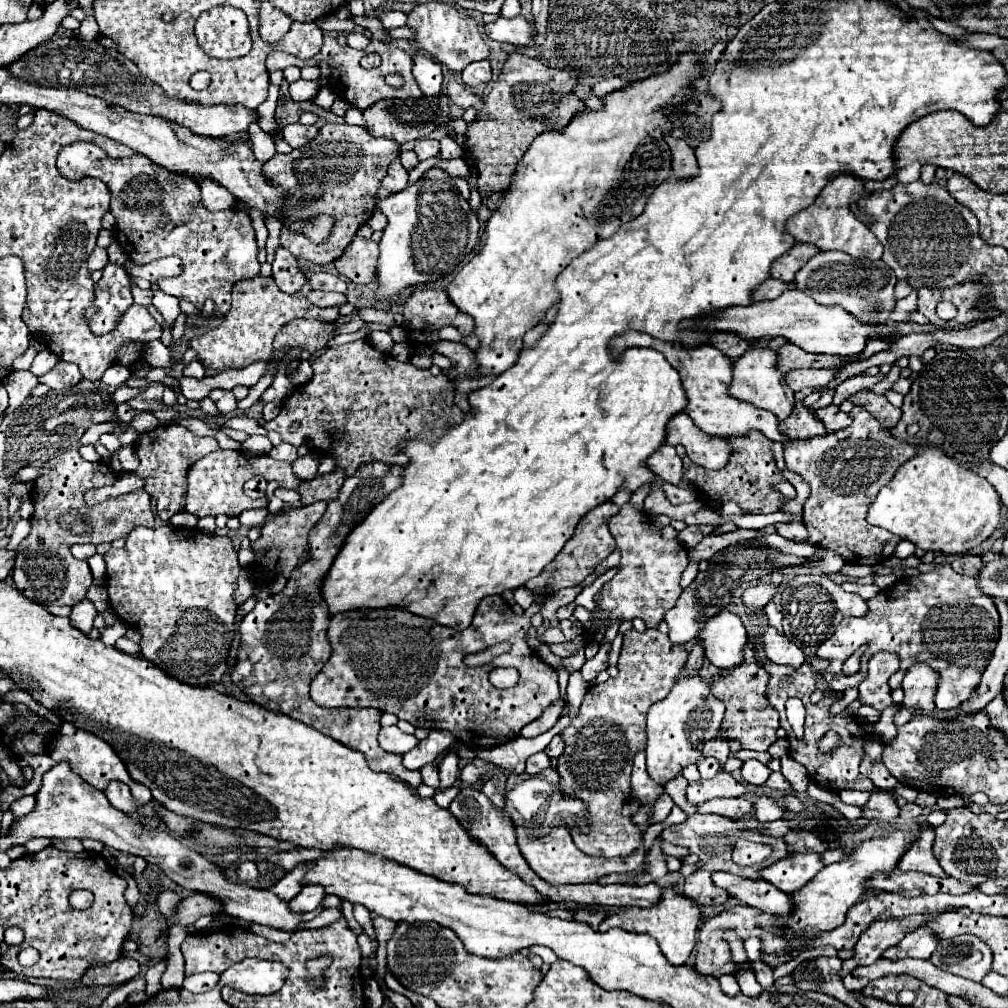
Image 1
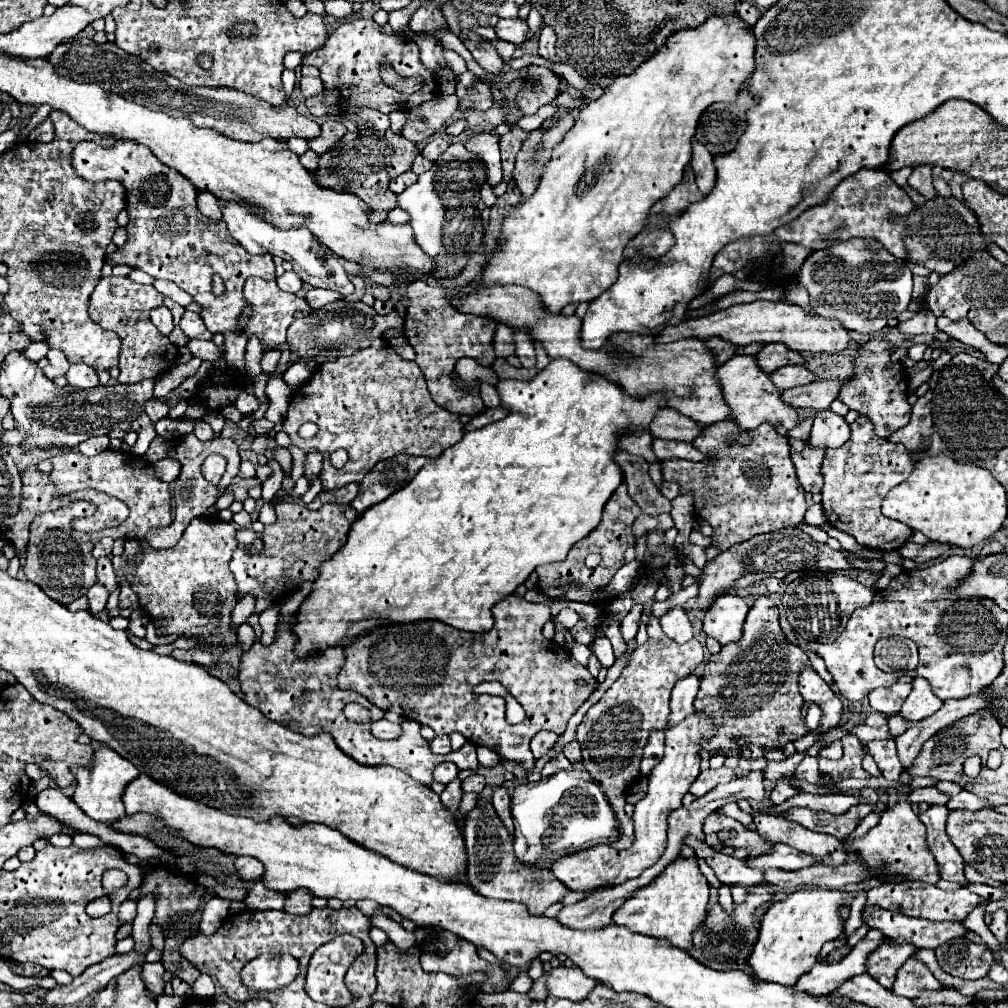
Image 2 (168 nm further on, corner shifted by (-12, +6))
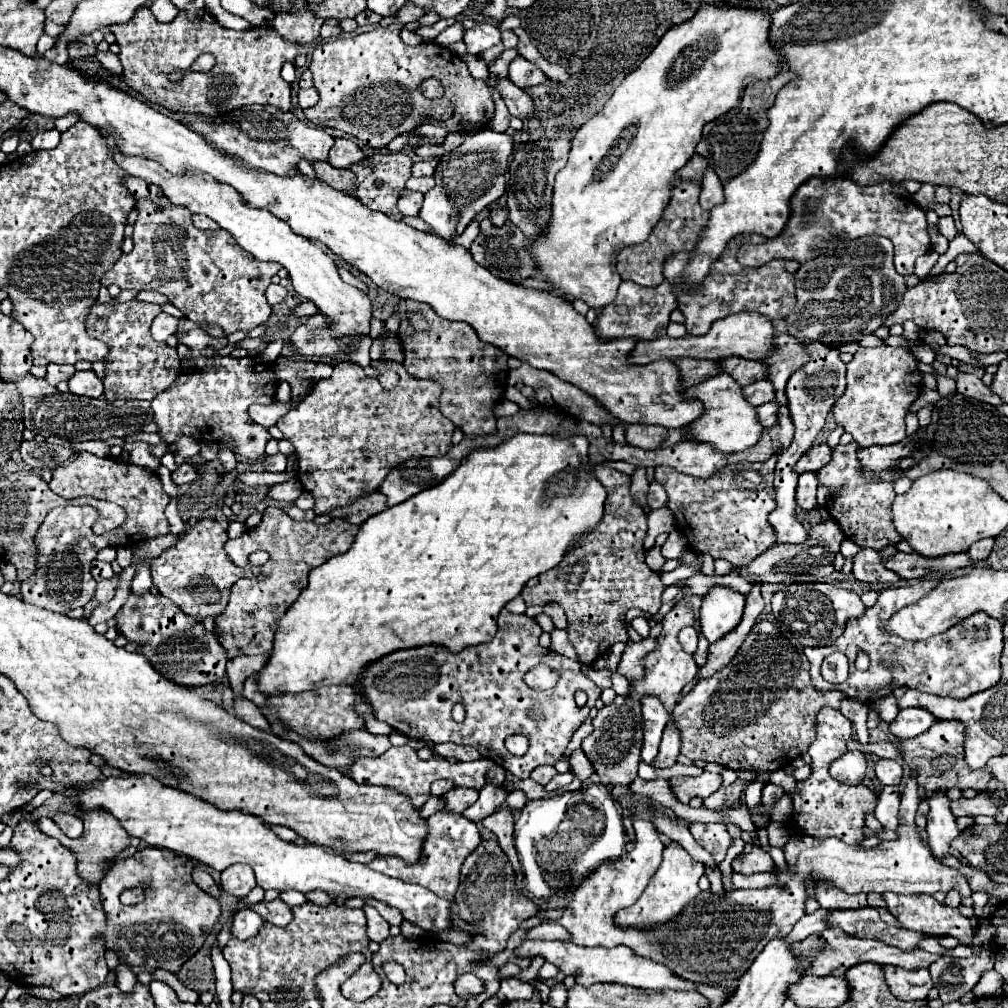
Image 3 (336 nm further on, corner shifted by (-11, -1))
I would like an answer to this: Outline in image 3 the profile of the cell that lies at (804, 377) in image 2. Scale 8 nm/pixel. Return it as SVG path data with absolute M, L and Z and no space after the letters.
M770 380L754 382L750 386L744 386L744 390L746 390L746 398L750 398L750 402L754 402L754 406L774 400L774 386Z

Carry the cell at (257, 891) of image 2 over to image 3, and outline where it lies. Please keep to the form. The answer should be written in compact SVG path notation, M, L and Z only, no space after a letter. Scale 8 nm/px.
M244 908L244 910L238 910L238 912L234 914L232 934L234 934L236 938L246 940L246 938L254 936L254 934L260 930L262 924L264 924L264 918L262 918L258 912L254 912L254 910L250 910L250 908Z

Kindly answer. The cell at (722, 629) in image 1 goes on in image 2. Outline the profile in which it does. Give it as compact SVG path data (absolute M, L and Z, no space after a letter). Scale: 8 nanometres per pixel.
M723 593L703 617L703 631L707 637L715 637L721 645L733 643L741 637L743 623L747 617L749 605L737 593Z

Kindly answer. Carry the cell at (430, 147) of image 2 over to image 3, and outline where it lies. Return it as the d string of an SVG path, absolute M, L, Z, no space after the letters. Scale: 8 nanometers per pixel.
M430 158L430 160L416 162L416 164L412 166L412 176L432 176L436 164L438 164L438 158Z

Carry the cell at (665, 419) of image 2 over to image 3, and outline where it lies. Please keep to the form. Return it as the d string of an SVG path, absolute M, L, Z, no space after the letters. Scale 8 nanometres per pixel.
M630 424L626 428L626 440L628 444L632 446L638 446L638 448L658 448L662 446L662 442L666 440L668 436L668 430L662 428L662 426L646 426L646 424Z

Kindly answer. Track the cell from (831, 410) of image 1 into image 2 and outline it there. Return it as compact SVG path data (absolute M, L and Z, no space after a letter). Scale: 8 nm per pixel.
M829 409L819 411L813 421L813 429L807 439L807 445L815 447L815 449L817 447L835 449L835 447L841 447L849 439L849 433L851 433L851 429L843 417L835 415Z

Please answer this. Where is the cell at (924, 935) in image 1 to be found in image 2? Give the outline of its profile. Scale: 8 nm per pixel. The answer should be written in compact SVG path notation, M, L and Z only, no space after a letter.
M909 943L883 945L883 947L879 947L879 951L871 953L871 963L867 963L867 973L871 977L875 977L875 981L881 983L885 989L891 989L897 969L909 957L913 957L913 951L915 951L915 947Z

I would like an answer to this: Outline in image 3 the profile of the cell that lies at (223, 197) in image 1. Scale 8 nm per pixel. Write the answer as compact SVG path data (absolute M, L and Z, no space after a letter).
M194 214L192 220L194 220L194 226L200 228L200 230L218 230L220 228L212 218L206 218L202 214Z

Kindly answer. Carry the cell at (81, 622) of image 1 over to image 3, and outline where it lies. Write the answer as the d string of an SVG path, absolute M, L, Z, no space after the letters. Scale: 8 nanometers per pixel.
M116 576L110 578L110 580L100 580L98 588L96 588L96 594L94 594L94 600L98 604L106 604L114 596L114 590L116 590Z

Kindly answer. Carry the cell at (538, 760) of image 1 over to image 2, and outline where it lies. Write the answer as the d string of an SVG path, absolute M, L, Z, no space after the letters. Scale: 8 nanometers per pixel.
M557 753L549 763L545 763L541 775L543 777L551 777L551 775L555 775L559 771L569 771L569 769L573 769L573 765L569 763L569 759L563 753Z

